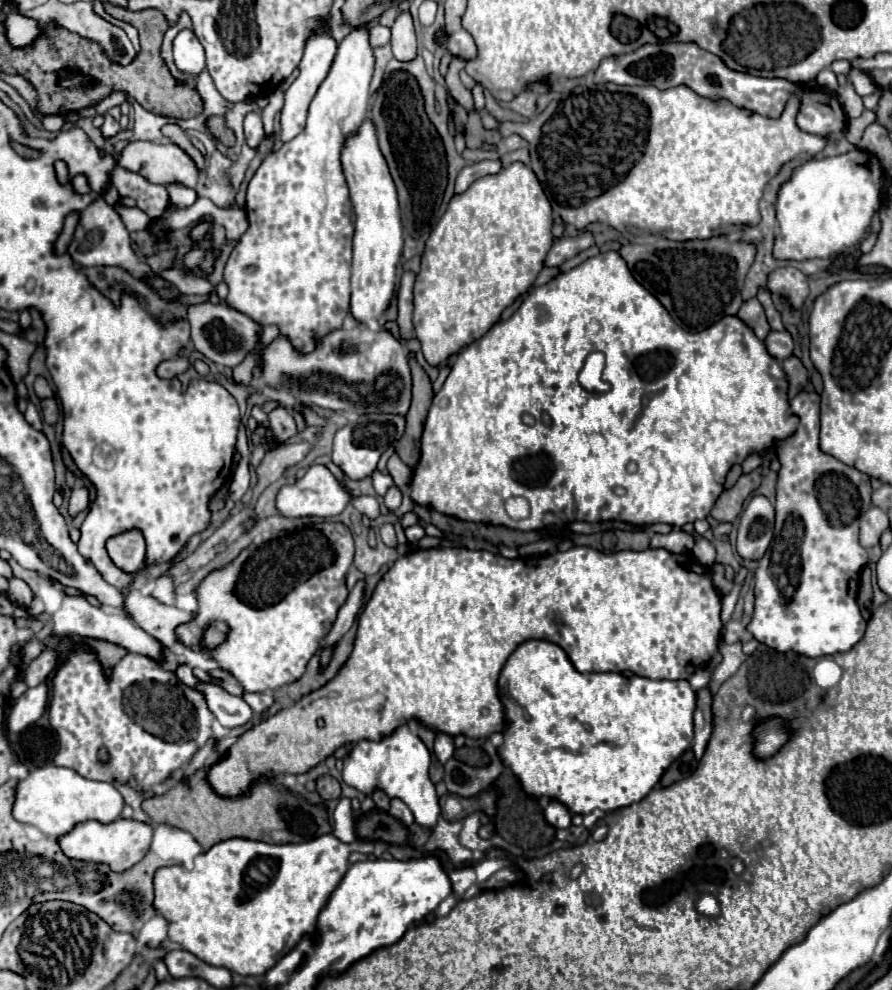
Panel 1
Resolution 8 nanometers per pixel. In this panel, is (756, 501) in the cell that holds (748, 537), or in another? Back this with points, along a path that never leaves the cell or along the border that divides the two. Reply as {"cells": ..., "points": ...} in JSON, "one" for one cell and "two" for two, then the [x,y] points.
{"cells":"one","points":[[766,519]]}

